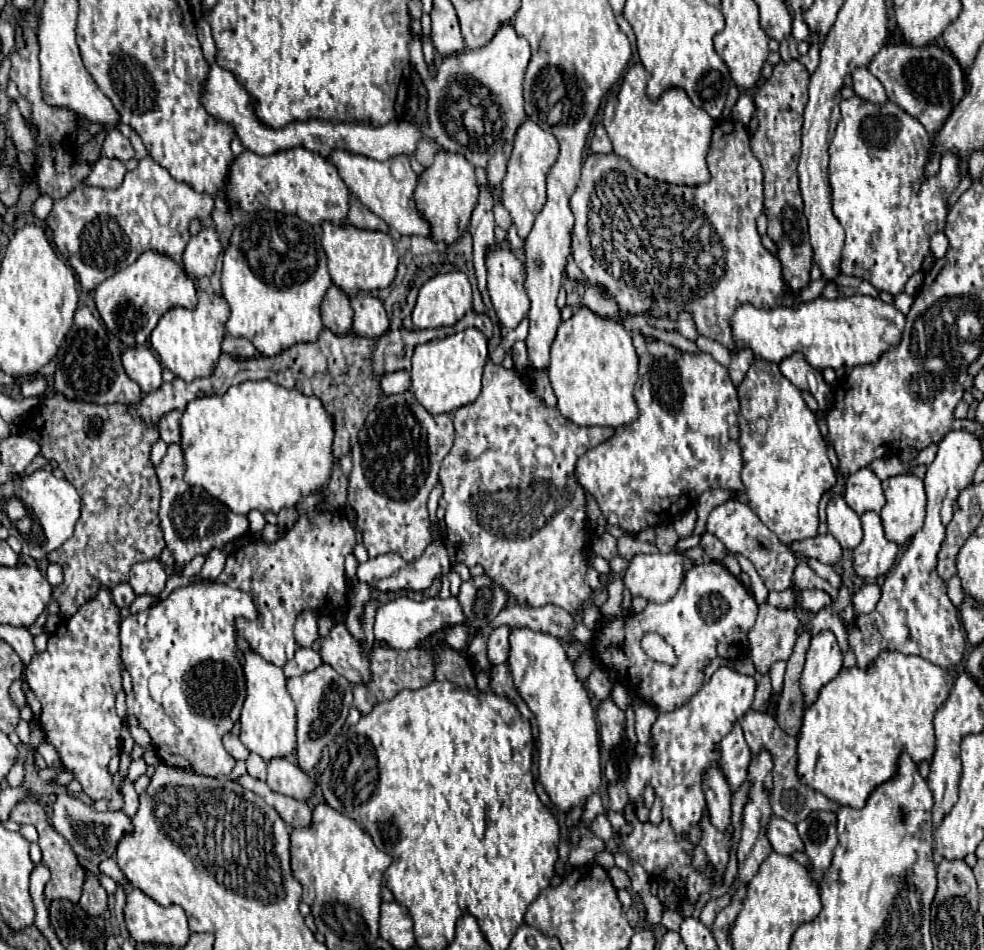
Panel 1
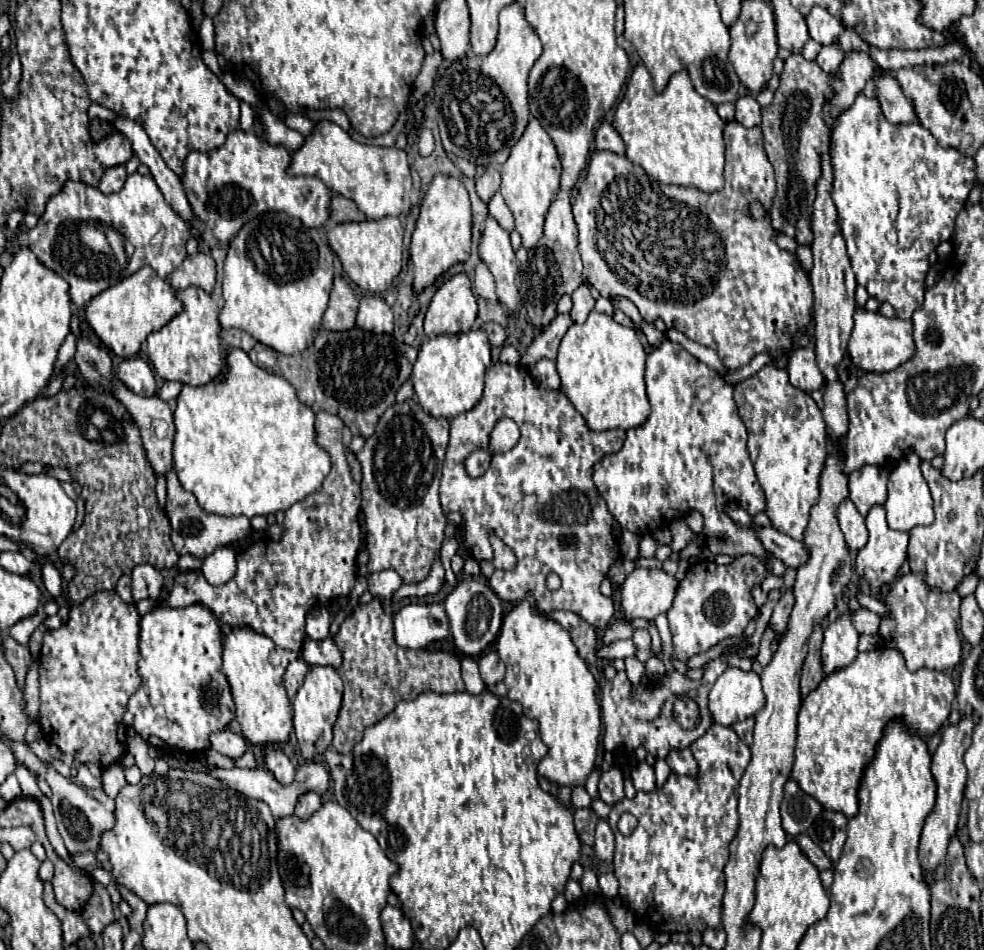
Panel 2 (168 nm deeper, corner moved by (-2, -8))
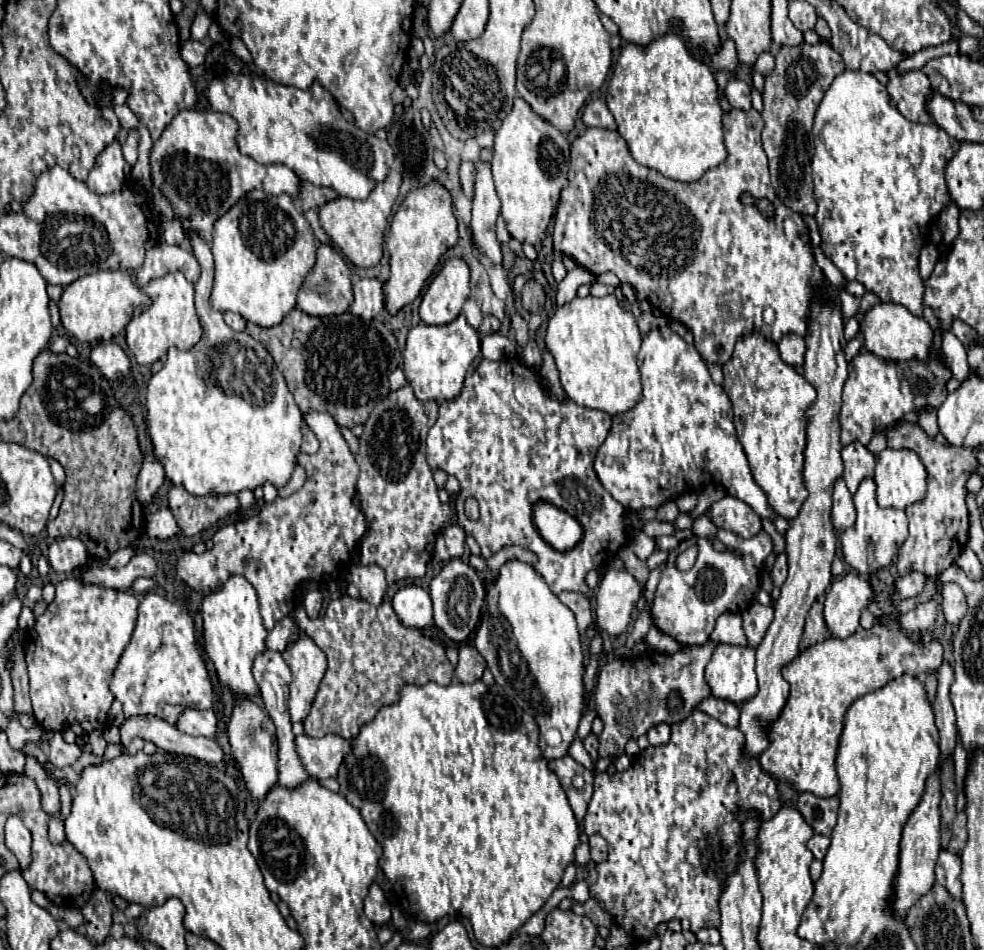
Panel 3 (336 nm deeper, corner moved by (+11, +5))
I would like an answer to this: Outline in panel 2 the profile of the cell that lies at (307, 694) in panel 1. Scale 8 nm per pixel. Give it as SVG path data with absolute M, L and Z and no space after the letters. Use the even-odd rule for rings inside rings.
M311 665L305 683L301 685L301 689L293 699L293 725L295 725L297 743L301 747L301 755L305 759L315 759L317 755L323 755L325 749L331 747L331 731L335 715L339 715L341 697L343 697L343 681L337 675L337 671L333 667Z

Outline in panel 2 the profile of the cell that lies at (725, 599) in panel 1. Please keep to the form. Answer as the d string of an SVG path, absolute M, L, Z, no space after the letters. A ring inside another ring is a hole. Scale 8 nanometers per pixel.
M737 555L729 565L717 565L713 561L699 561L689 567L685 579L677 587L671 609L667 611L675 657L681 661L691 659L697 653L705 653L719 641L739 637L745 625L757 617L757 605L753 603L751 591L759 587L769 575L769 559L755 555Z

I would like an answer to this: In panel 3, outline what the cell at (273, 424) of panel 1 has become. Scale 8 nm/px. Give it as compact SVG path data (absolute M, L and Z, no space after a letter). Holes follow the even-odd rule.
M186 230L186 238L200 264L200 278L196 282L196 312L204 330L202 340L190 350L168 350L168 358L160 372L148 382L146 394L146 424L154 444L154 452L162 462L166 476L174 484L182 484L194 496L222 496L238 494L242 490L256 490L270 482L278 490L284 488L298 464L302 444L302 412L296 406L284 376L276 368L266 348L246 332L232 332L222 318L222 312L210 308L210 290L214 284L214 262L210 244L196 232Z

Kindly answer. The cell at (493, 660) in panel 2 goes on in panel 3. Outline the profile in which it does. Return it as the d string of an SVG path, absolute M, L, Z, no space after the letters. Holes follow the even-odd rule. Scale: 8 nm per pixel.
M462 646L460 648L460 662L456 666L456 678L460 682L476 682L482 678L482 672L486 670L486 660L474 646Z

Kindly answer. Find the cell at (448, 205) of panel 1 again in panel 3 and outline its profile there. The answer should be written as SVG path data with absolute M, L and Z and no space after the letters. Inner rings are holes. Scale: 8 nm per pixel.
M430 182L422 190L410 190L392 218L386 248L390 252L390 278L384 286L386 308L394 314L410 304L436 268L440 256L458 240L458 222L452 214L452 196L440 182Z

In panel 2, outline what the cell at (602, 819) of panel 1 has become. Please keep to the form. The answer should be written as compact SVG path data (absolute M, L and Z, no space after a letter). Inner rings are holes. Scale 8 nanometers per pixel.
M605 819L597 821L597 831L595 831L595 855L601 861L613 861L613 851L615 851L615 841L613 841L613 831Z

